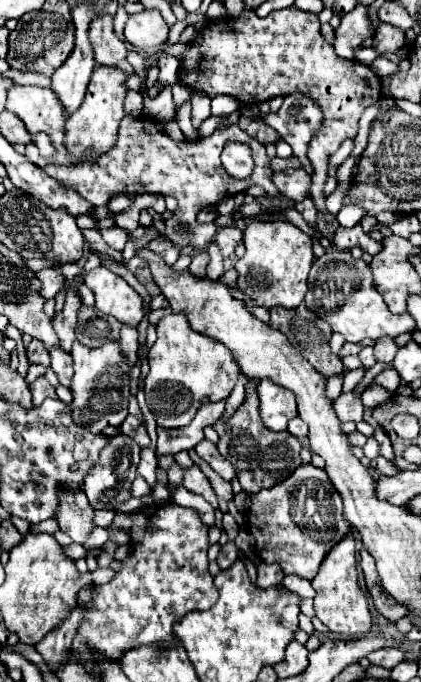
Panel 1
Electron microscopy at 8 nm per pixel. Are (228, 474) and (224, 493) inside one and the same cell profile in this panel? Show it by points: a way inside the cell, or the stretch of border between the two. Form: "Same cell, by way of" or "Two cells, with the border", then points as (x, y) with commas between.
Two cells, with the border (195, 449), (195, 452), (197, 452), (197, 454), (212, 468), (212, 471), (216, 472), (216, 475), (220, 476), (220, 479), (230, 482)

